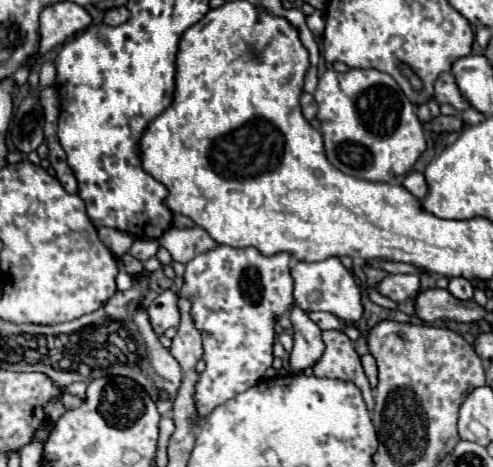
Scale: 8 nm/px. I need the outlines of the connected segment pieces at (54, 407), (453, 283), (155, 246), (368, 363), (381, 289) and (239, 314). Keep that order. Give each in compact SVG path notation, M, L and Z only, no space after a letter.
M52 399L52 401L46 405L44 411L46 411L46 415L48 415L48 421L54 423L54 421L58 421L58 417L60 417L66 409L64 409L64 405L62 405L60 399Z
M454 277L454 279L450 279L448 291L450 291L450 293L456 297L456 299L466 301L466 299L472 299L472 291L474 291L474 287L472 287L472 283L470 283L468 279Z
M136 239L134 245L130 247L130 255L134 255L140 261L146 261L154 257L160 249L160 243L156 239Z
M366 353L366 355L362 355L360 359L362 359L362 367L364 367L364 373L366 373L370 385L376 387L376 383L378 383L378 371L376 371L376 361L374 361L374 357L372 357L370 353Z
M390 273L386 275L378 285L376 291L396 303L404 301L404 299L412 299L416 297L416 293L420 291L420 279L418 275L406 275L406 273Z
M218 245L216 249L188 261L180 297L186 297L192 303L190 317L194 327L202 335L202 347L204 347L202 361L206 363L206 369L198 375L194 387L194 405L196 405L198 421L204 421L208 413L214 411L214 407L226 403L228 399L256 385L264 377L266 369L272 367L274 361L272 345L276 335L274 327L278 323L278 317L290 313L290 309L296 303L292 295L294 287L290 277L290 259L292 259L290 253L276 253L274 257L266 257L258 253L258 249L254 247L236 249L228 245Z

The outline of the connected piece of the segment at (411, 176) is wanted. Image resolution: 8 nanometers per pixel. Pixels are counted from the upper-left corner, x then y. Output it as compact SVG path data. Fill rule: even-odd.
M416 171L408 173L402 185L404 185L414 197L418 197L418 199L424 199L426 193L428 193L428 185L426 185L424 175L422 175L422 173L416 173Z

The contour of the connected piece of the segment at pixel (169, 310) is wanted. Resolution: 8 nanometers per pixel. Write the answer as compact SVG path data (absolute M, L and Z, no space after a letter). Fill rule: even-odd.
M172 289L162 291L148 307L150 323L158 335L162 335L170 327L178 327L180 311L178 311L178 293Z

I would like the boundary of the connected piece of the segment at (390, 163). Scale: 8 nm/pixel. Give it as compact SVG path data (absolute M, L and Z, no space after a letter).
M350 69L348 73L328 71L320 77L314 99L318 103L316 119L320 121L326 157L338 171L346 175L366 181L392 183L398 177L406 175L426 149L424 129L420 119L416 117L414 105L388 73L382 73L378 69Z

